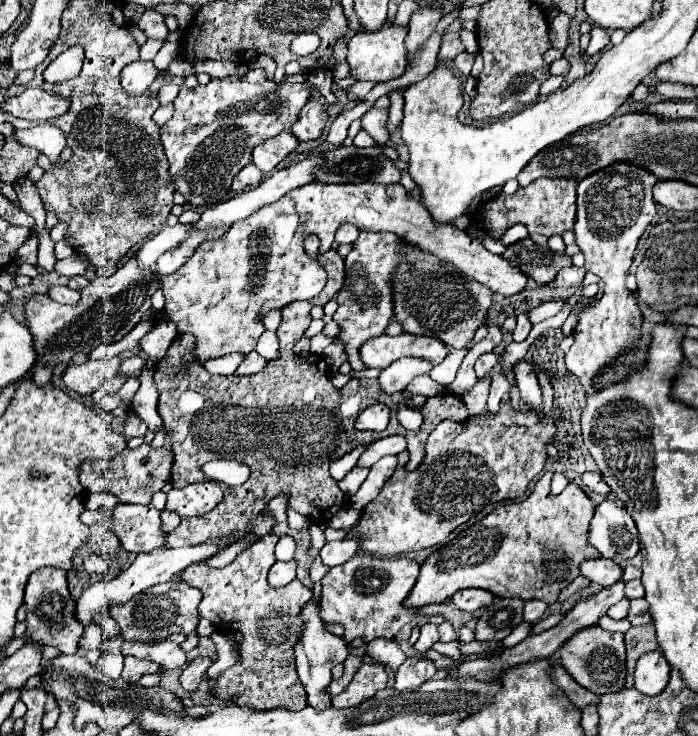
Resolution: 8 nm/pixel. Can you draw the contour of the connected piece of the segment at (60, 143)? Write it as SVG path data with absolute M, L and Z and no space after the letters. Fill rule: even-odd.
M37 124L29 130L17 130L17 138L19 142L41 150L49 162L57 162L61 150L65 148L65 134L51 124Z

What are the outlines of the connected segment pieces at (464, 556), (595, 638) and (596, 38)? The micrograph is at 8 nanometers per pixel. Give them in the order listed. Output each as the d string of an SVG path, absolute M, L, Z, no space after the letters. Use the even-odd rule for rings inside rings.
M545 472L527 500L507 502L497 506L489 516L475 522L465 532L457 534L449 544L435 550L423 562L419 580L411 596L407 598L407 606L425 608L435 602L445 602L451 598L451 594L463 588L483 588L501 598L505 596L521 598L521 600L537 598L537 600L545 600L547 604L553 604L559 592L579 576L579 566L585 560L601 558L601 554L595 550L595 546L591 546L587 538L587 530L595 514L593 500L577 484L567 484L563 494L553 496L549 484L551 484L551 472Z
M589 626L587 630L575 634L567 644L563 644L563 648L559 650L559 662L577 684L583 684L593 694L603 696L603 694L619 692L625 686L625 678L627 678L625 642L623 642L623 634L619 632L611 634L599 626Z
M599 27L592 28L590 34L591 38L586 54L591 56L605 48L610 43L610 36L603 28Z

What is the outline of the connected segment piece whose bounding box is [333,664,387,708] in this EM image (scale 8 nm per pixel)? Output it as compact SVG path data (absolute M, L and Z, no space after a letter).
M363 664L357 670L353 682L345 688L345 692L341 692L339 696L333 698L333 706L335 708L359 706L363 700L375 696L385 686L387 686L385 666L381 666L381 664Z

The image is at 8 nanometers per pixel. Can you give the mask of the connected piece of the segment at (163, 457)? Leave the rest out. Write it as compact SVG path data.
M159 430L151 444L141 444L135 450L123 450L113 458L101 460L83 460L79 466L79 482L87 492L103 492L103 484L113 492L123 504L149 504L151 496L161 490L171 480L173 452L171 448L159 448L165 440L165 433Z

